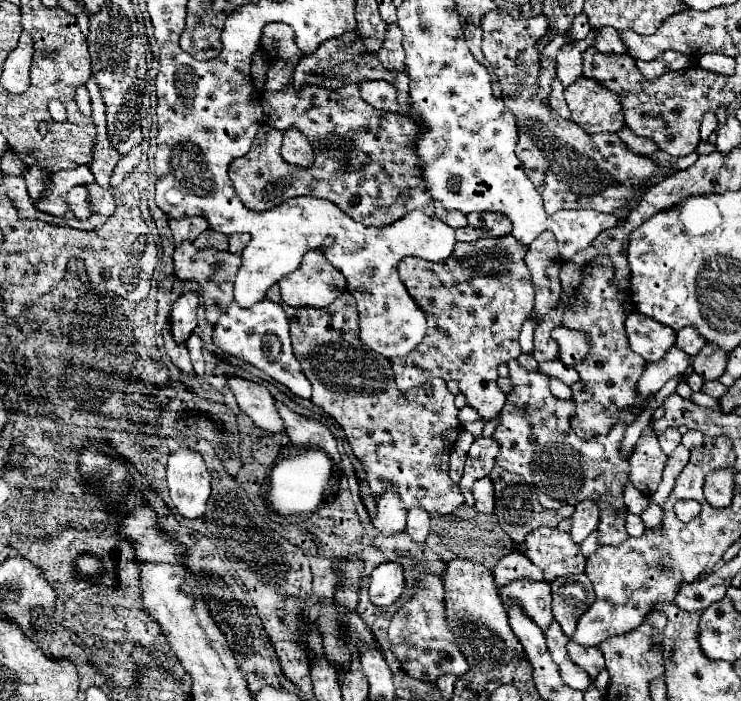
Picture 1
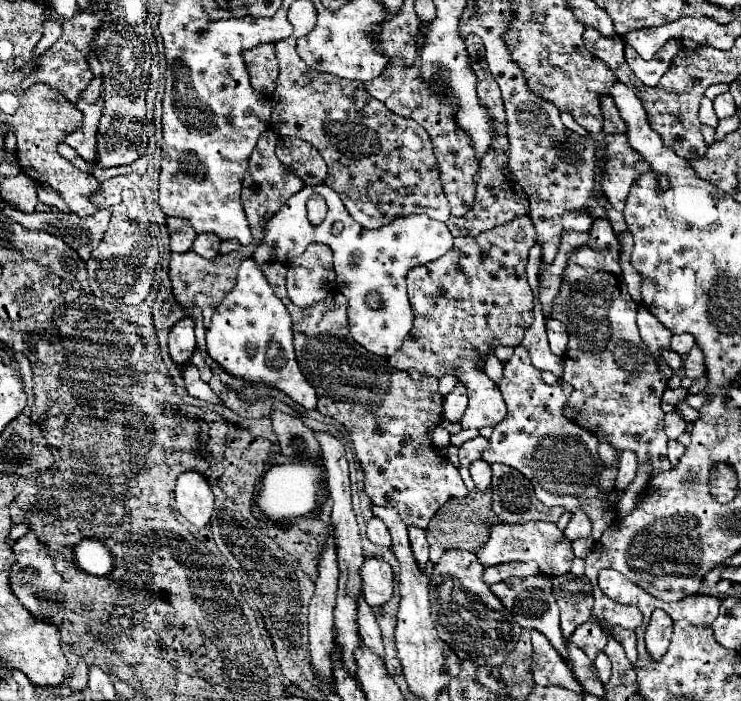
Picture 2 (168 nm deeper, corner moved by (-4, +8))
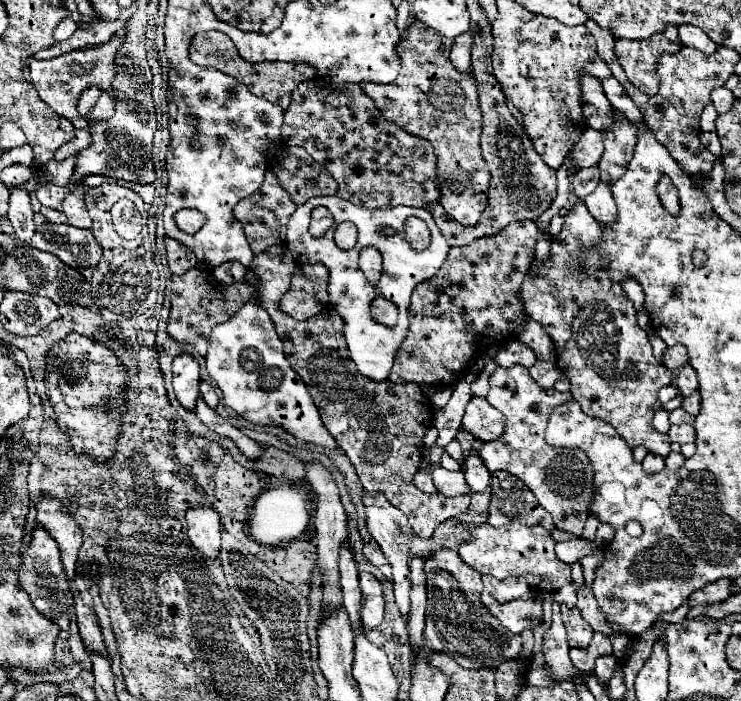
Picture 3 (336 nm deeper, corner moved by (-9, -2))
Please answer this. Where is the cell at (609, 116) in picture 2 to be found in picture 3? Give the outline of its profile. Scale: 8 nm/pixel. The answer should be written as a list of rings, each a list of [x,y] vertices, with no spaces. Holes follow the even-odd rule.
[[[583,73],[581,81],[581,107],[587,125],[595,130],[602,131],[611,126],[611,103],[603,95],[601,81],[593,75]]]

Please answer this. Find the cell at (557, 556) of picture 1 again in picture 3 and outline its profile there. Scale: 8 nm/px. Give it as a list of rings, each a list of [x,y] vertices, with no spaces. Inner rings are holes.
[[[483,523],[469,531],[469,539],[459,545],[457,553],[463,563],[479,573],[489,573],[497,579],[523,577],[535,591],[555,593],[571,581],[571,567],[561,563],[553,549],[555,541],[551,533],[543,531],[543,527],[523,527],[519,523],[491,527],[489,523]]]

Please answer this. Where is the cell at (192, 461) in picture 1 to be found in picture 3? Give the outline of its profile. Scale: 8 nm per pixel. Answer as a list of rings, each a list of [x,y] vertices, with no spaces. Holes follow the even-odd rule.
[[[211,507],[187,511],[187,529],[191,545],[205,557],[215,559],[221,553],[221,523]]]

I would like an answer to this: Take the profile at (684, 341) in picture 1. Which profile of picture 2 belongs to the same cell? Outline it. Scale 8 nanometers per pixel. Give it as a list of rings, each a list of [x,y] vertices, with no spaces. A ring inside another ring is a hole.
[[[690,333],[674,335],[674,337],[672,337],[672,343],[670,343],[672,351],[676,351],[676,353],[680,353],[680,355],[690,353],[690,349],[692,349],[694,345],[696,345],[696,341],[694,341],[694,337],[690,337]]]

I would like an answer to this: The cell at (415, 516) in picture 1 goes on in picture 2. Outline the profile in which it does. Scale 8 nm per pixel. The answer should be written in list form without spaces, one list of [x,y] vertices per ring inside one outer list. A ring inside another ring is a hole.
[[[408,527],[408,533],[410,533],[410,545],[412,545],[412,551],[416,555],[416,561],[422,569],[426,569],[428,565],[428,541],[426,541],[426,531],[424,529],[418,529],[418,527]]]

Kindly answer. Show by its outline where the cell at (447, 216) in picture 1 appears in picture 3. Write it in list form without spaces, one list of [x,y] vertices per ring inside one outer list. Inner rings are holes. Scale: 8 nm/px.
[[[413,21],[407,37],[399,43],[401,73],[393,83],[363,83],[361,89],[373,99],[385,119],[433,145],[441,205],[461,225],[475,225],[487,207],[489,171],[481,155],[481,109],[473,73],[459,73],[449,59],[453,39],[437,33],[421,21]]]

